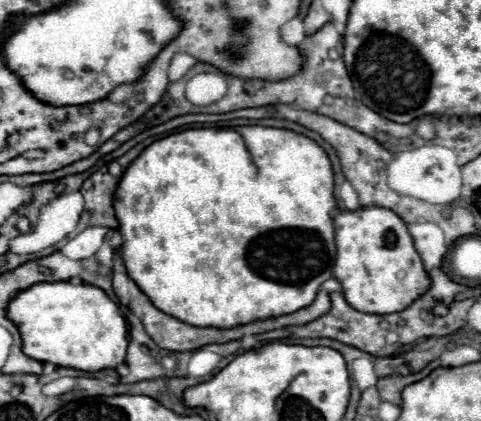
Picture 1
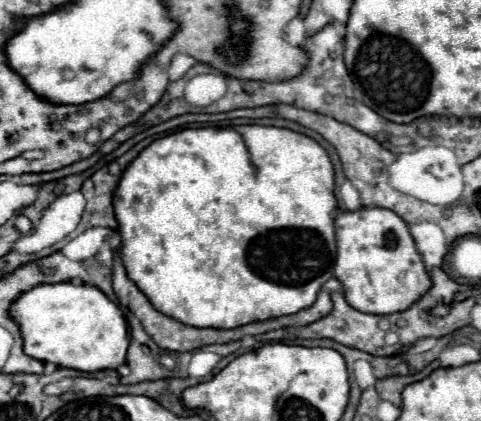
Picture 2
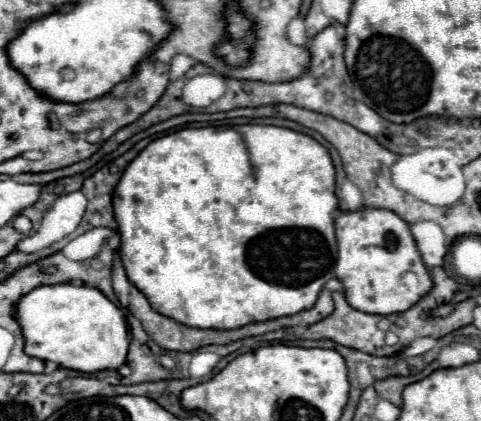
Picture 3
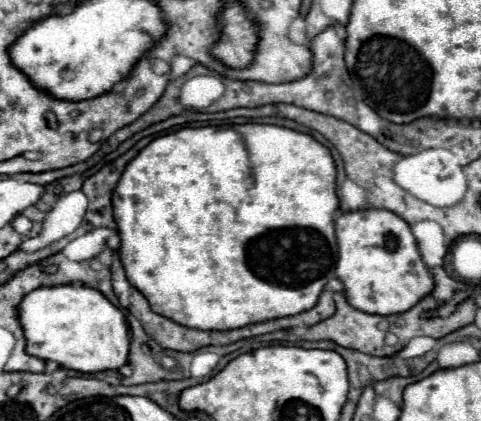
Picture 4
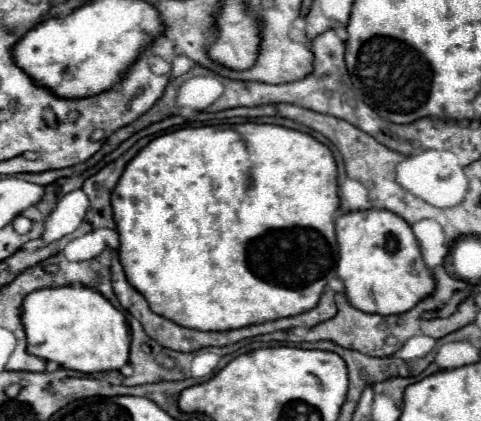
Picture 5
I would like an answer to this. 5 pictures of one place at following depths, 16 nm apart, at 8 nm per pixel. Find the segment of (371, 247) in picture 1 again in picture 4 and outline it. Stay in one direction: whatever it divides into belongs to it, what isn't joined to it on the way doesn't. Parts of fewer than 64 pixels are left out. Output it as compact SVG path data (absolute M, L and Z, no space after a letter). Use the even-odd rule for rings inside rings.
M358 210L336 218L338 264L336 274L344 282L348 302L368 314L402 314L416 306L434 288L434 278L426 268L418 242L400 216L390 210Z

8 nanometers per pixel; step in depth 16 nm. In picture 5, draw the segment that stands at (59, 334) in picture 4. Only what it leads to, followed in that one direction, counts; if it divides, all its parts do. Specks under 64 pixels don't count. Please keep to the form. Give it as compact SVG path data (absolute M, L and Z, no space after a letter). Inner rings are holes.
M86 286L44 288L28 294L22 304L22 324L28 338L28 352L54 360L62 368L84 374L120 370L130 356L130 328L120 310L116 310L100 292Z

